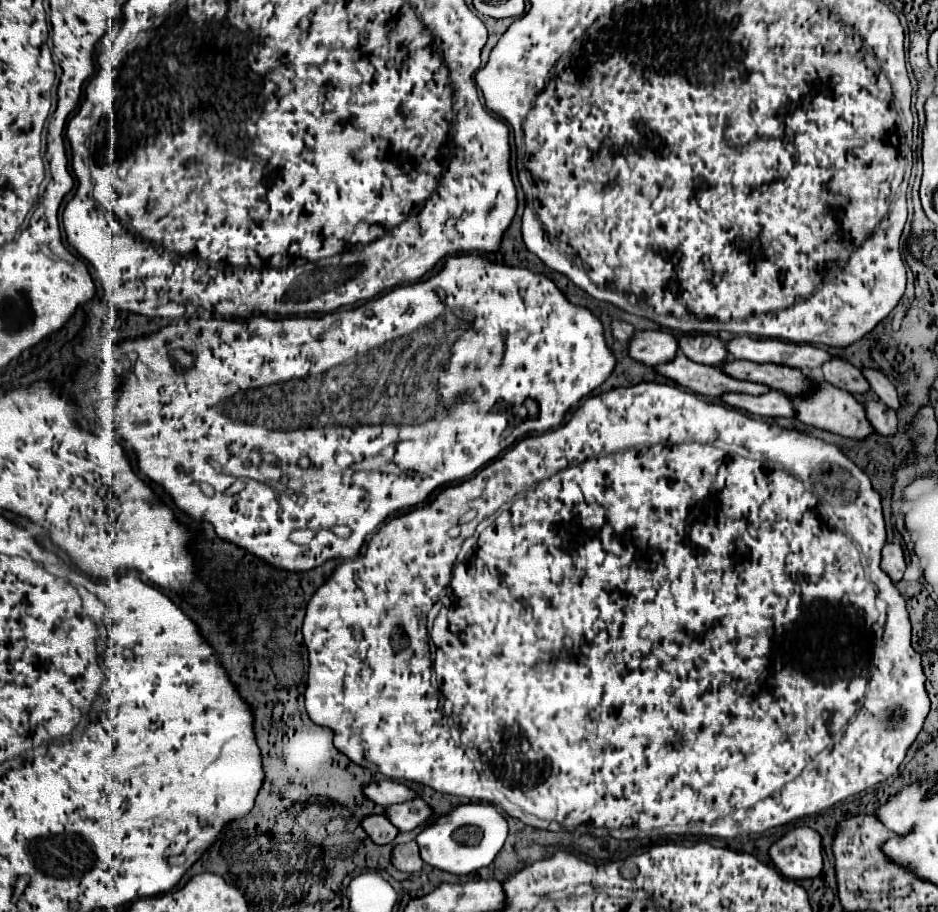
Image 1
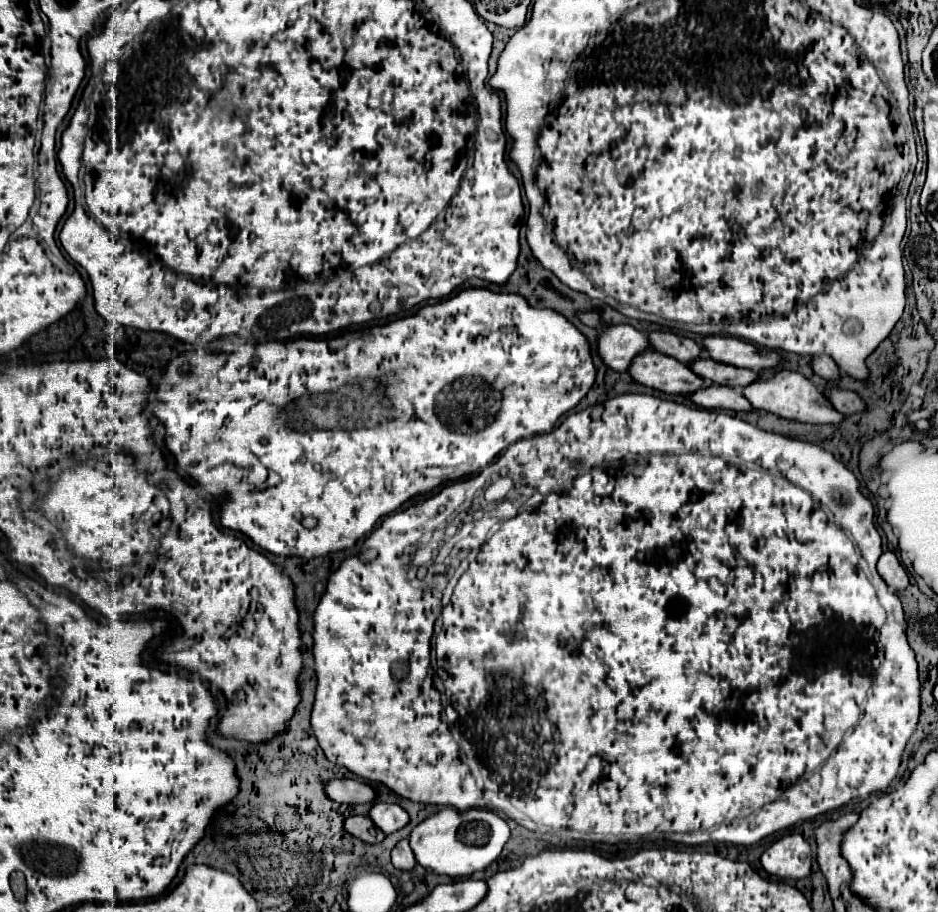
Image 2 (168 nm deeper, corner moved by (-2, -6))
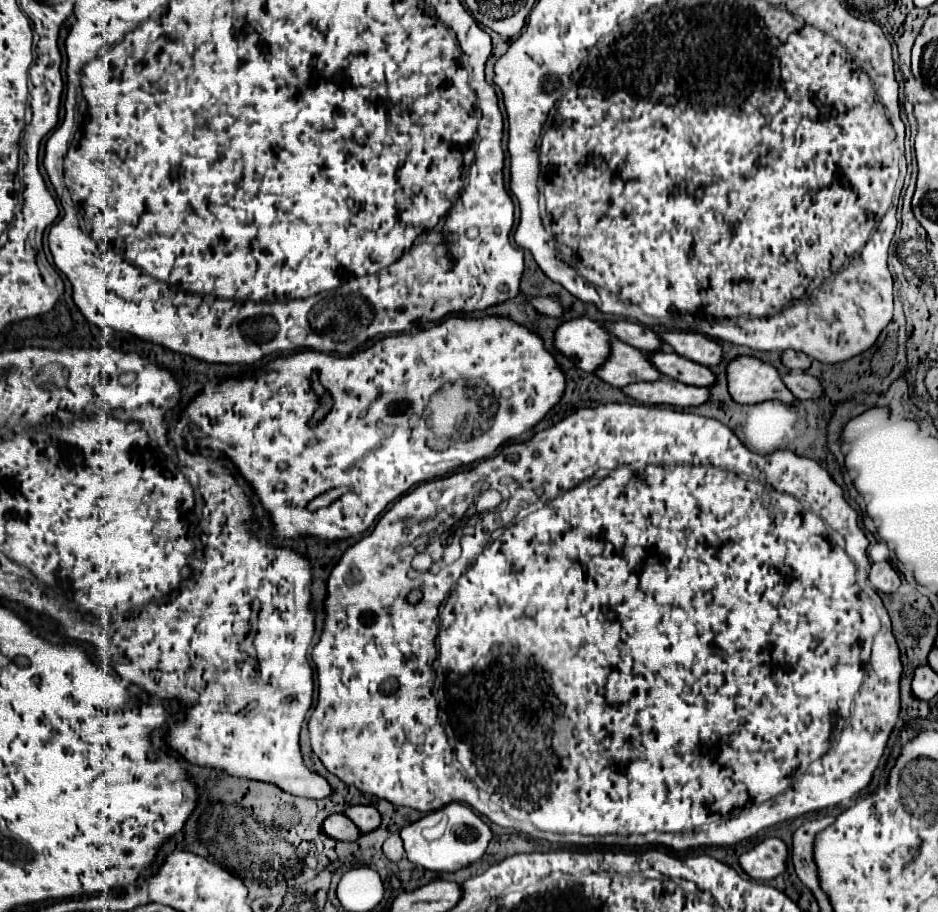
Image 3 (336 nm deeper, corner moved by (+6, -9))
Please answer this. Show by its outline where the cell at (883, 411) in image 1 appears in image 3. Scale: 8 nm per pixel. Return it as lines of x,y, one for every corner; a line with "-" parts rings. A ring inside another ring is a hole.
805,372
785,374
783,380
799,400
817,400
819,396
825,394
821,382
817,378
813,378
813,376
809,376
809,374
805,374

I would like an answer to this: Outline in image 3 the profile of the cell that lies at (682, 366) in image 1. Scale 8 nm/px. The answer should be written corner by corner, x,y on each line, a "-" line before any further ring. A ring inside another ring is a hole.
613,340
613,356
609,356
595,374
617,388
625,388
635,382
657,382
657,378
661,378
661,372
641,350
627,346
621,340

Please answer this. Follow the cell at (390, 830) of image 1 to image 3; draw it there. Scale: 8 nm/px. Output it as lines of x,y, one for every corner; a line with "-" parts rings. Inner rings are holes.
333,814
323,822
323,830
327,836
341,840
341,842
355,842
361,838
359,828
345,816
345,814

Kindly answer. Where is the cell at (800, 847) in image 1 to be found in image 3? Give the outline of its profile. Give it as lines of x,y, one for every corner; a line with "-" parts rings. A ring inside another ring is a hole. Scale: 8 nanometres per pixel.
767,838
745,852
739,862
753,880
771,880
787,870
787,844
781,838

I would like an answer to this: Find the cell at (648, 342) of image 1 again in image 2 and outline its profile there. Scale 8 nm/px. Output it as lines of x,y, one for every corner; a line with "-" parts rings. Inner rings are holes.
605,325
597,335
597,355
613,371
627,371
631,359
649,349
647,333
631,325

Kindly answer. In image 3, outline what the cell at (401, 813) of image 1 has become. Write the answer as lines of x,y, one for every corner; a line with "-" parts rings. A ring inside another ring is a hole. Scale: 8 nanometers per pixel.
351,806
345,810
345,816
355,822
355,826
367,834
381,826
381,814
373,806

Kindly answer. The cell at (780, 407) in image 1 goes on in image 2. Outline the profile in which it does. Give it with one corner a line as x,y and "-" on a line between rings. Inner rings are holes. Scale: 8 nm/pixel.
709,385
689,395
689,401
705,409
731,409
731,411
751,411
751,403
739,395
739,391
725,385

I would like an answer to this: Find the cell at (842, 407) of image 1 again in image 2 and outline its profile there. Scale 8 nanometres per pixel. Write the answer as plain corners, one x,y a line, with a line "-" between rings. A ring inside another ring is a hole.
781,369
781,371
759,377
757,381
753,381
751,385
747,385
743,389
743,395
749,399
749,403
755,409
763,409
763,411
769,411
769,413
781,415
785,419
793,419
793,421
839,423
845,417
829,405
829,401
821,395
821,391
807,377
803,377
797,371
789,371
789,369

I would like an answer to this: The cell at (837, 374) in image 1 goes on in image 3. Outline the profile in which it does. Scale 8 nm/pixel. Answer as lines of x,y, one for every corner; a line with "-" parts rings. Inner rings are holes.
795,350
783,352
781,360
789,370
795,370
795,372
807,372
811,366
811,358
805,356
803,352
795,352

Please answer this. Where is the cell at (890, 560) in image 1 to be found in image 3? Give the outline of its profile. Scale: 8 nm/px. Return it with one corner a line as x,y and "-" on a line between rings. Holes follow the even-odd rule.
885,560
883,562
873,562
871,572
869,572
869,580
871,580
873,588
879,590
879,592
895,592
901,584
899,574

